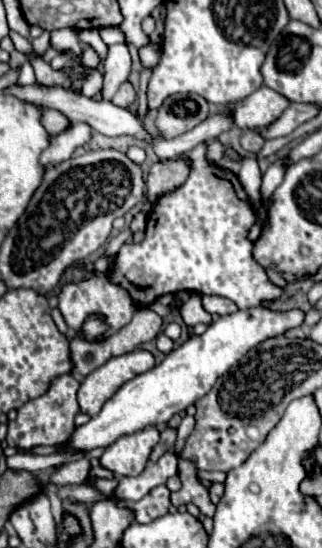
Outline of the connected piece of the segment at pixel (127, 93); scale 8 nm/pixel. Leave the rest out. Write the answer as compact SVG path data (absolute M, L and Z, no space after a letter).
M126 81L126 83L118 89L118 93L114 95L112 103L118 103L120 107L128 107L134 99L136 99L136 91L134 91L134 89L132 89L132 85Z

